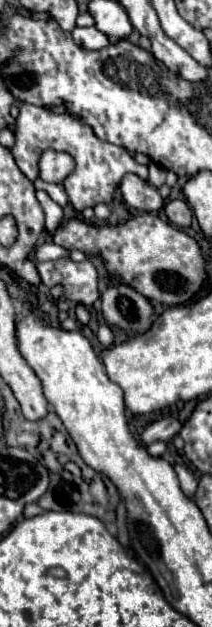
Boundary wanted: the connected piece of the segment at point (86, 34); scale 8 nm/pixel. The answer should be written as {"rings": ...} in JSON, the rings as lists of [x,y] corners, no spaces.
{"rings":[[[75,27],[73,29],[73,39],[79,47],[83,49],[101,49],[101,47],[107,47],[109,41],[107,41],[107,35],[97,31],[97,27]]]}

